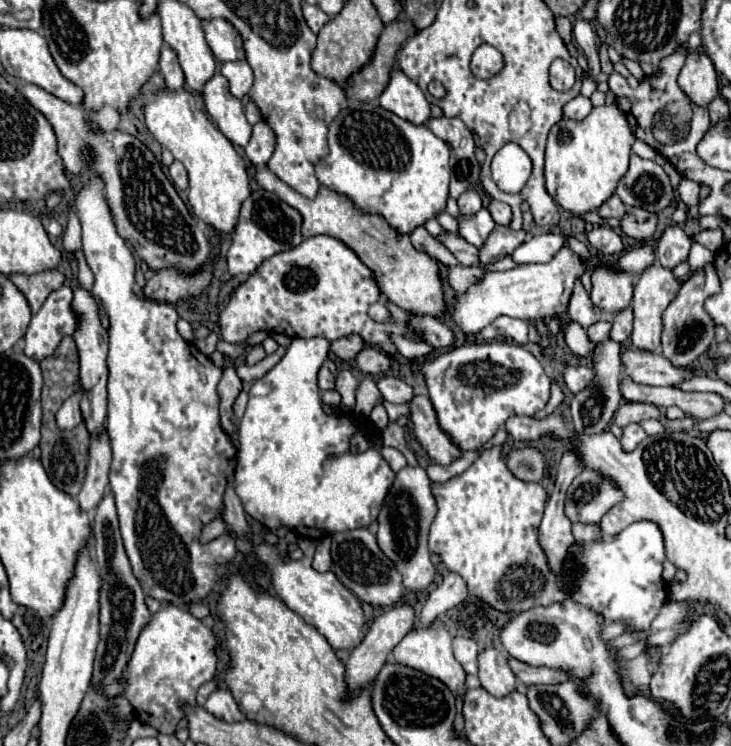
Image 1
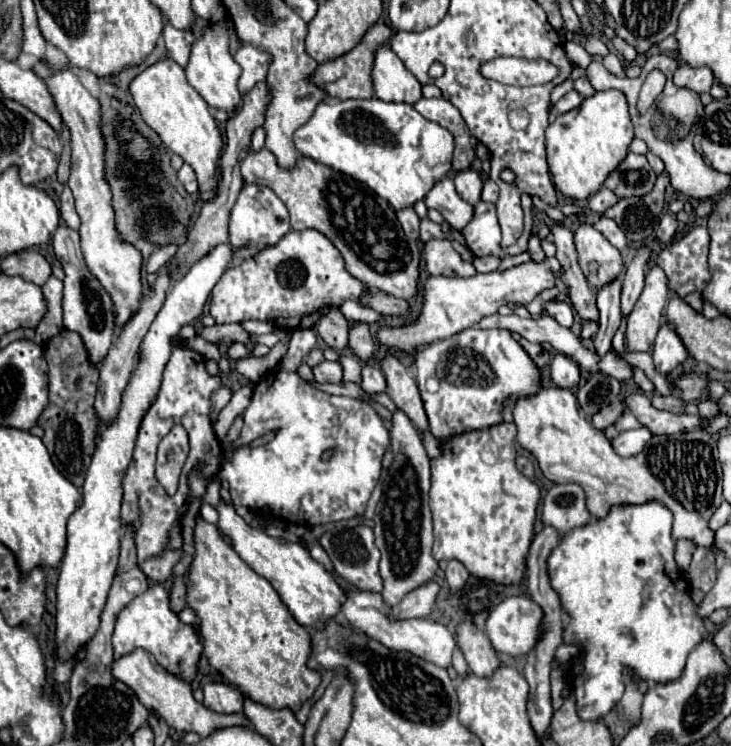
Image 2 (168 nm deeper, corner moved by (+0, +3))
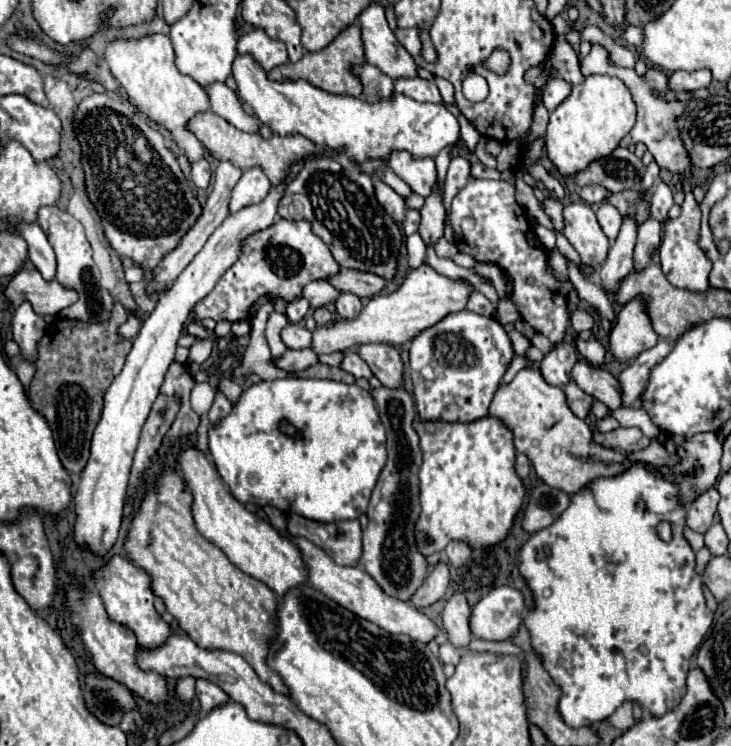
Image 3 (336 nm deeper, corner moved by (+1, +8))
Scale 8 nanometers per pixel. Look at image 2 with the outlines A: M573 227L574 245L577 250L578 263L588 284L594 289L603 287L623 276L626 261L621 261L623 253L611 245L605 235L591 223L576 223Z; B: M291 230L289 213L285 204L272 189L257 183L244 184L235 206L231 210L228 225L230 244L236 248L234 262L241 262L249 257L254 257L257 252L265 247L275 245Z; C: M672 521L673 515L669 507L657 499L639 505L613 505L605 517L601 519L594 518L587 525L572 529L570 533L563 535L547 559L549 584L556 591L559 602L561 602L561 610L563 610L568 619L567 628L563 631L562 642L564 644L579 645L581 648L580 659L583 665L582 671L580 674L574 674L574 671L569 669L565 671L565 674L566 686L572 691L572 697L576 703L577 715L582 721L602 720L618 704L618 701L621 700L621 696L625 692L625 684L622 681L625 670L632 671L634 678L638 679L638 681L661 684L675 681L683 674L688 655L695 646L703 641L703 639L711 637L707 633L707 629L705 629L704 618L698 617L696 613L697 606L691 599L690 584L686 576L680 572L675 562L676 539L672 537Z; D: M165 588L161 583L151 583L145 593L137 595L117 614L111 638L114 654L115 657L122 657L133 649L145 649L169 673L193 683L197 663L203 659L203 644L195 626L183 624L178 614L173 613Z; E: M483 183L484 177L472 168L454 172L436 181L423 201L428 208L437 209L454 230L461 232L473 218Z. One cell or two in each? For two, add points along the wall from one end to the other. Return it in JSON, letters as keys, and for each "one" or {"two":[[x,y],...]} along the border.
{"A":"one","B":"one","C":"one","D":"one","E":{"two":[[451,175],[450,177],[456,192],[474,205]]}}

